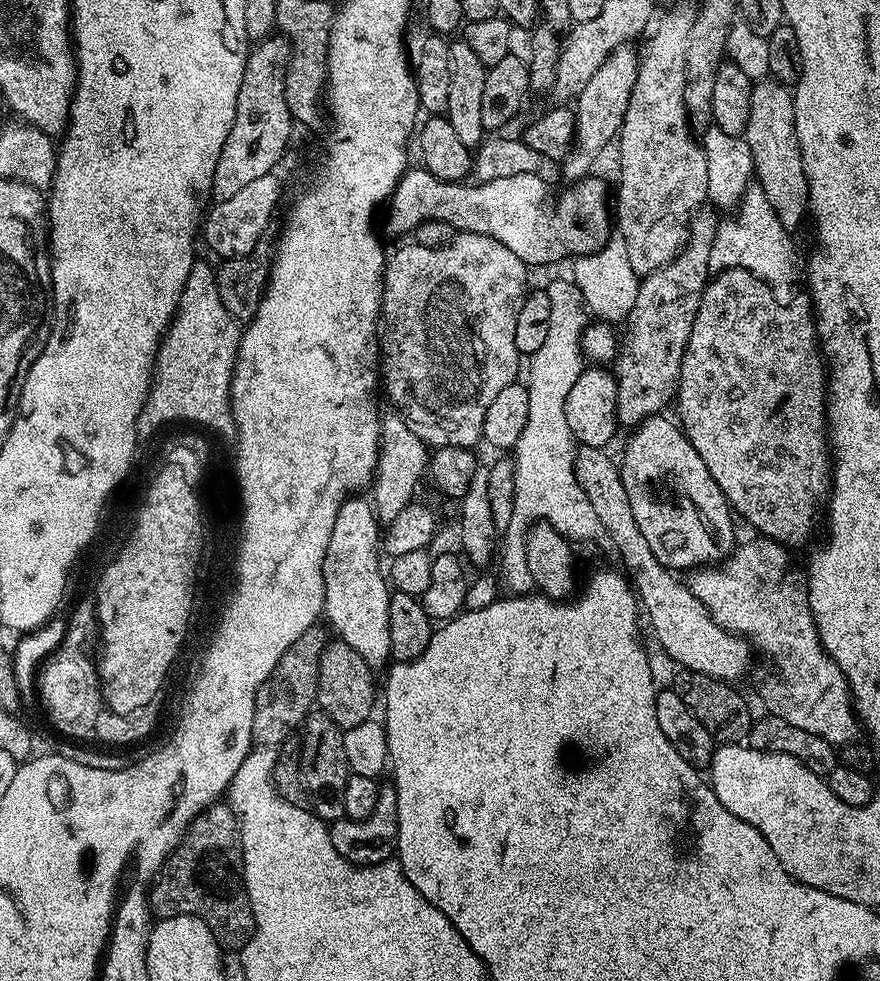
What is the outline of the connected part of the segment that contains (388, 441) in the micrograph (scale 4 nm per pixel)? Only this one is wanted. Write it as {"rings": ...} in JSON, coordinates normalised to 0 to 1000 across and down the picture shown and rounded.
{"rings":[[[443,416],[433,423],[432,463],[427,483],[423,492],[423,514],[433,533],[440,534],[469,511],[470,499],[480,483],[488,478],[490,458],[465,438],[464,431],[449,417]]]}

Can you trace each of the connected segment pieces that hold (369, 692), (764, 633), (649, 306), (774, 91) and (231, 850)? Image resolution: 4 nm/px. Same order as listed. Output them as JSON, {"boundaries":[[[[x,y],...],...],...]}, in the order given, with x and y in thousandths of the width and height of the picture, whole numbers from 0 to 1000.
{"boundaries":[[[[385,650],[374,651],[364,672],[364,686],[361,687],[364,702],[359,704],[359,718],[363,725],[370,727],[388,744],[408,740],[411,736],[424,733],[423,721],[426,718],[428,721],[430,718],[430,693],[427,697],[427,693],[423,689],[426,689],[424,682],[419,681],[417,675],[411,671],[411,667],[407,667],[407,663],[402,663],[402,659],[393,659],[393,654]]],[[[858,549],[833,558],[817,577],[788,582],[781,597],[789,610],[803,618],[816,638],[845,649],[877,676],[877,690],[864,697],[864,709],[876,729],[893,732],[893,736],[930,748],[948,760],[967,758],[978,749],[980,739],[952,675],[943,671],[930,650],[915,584],[900,579],[892,556]]],[[[800,210],[782,226],[782,245],[774,254],[773,260],[756,270],[755,273],[731,282],[725,296],[725,304],[720,308],[720,316],[716,316],[714,325],[707,334],[707,346],[698,364],[698,382],[701,391],[701,430],[714,438],[722,437],[734,426],[749,424],[755,415],[765,411],[768,397],[773,390],[773,374],[777,368],[777,358],[782,355],[782,346],[786,339],[786,329],[795,315],[800,293],[807,284],[807,255],[811,251],[811,239],[816,220],[808,211]]],[[[874,80],[863,83],[856,89],[852,98],[852,124],[848,128],[844,141],[852,149],[856,158],[856,173],[861,191],[875,202],[875,210],[880,210],[880,218],[884,218],[884,226],[897,234],[905,234],[909,227],[915,227],[919,219],[918,214],[918,182],[916,181],[916,169],[911,165],[911,153],[907,145],[907,137],[902,128],[902,104],[901,95],[892,87]]],[[[258,819],[240,820],[214,842],[205,861],[191,872],[177,890],[168,911],[174,935],[224,934],[239,944],[256,971],[272,971],[291,951],[282,908],[277,905],[277,872],[273,861],[273,839]]]]}

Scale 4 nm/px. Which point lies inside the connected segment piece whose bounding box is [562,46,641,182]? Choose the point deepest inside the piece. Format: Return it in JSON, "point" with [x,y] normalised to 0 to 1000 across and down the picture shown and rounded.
{"point":[682,109]}

